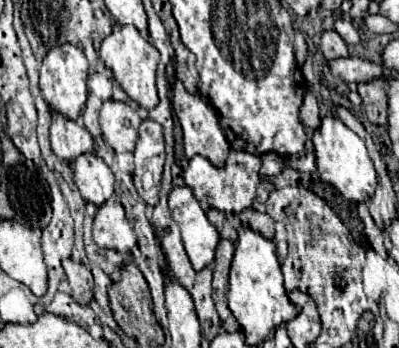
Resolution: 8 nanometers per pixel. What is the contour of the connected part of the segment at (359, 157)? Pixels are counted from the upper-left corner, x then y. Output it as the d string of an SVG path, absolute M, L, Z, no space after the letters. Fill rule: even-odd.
M336 116L320 118L320 128L312 134L312 144L316 152L316 166L318 174L324 182L332 184L346 200L362 202L368 200L376 190L376 172L372 160L368 156L364 140L354 134L348 126L344 126Z

